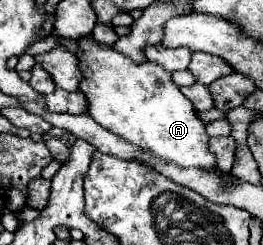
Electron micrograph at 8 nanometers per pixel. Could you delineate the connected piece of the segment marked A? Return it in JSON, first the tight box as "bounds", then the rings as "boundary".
{"bounds":[77,37,215,167],"boundary":[[[93,37],[79,39],[77,43],[81,51],[79,91],[89,101],[89,115],[101,127],[179,167],[215,167],[215,157],[207,149],[209,135],[205,125],[197,117],[191,101],[173,83],[169,71],[151,61],[135,65],[127,55],[119,55],[119,51],[97,43]]]}

